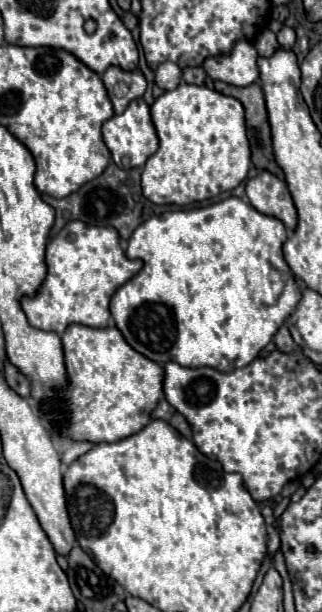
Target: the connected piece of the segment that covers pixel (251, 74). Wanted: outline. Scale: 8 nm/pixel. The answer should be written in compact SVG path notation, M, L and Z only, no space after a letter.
M239 40L227 56L209 56L203 62L203 70L209 78L221 80L233 86L247 86L257 82L257 50L247 40Z

